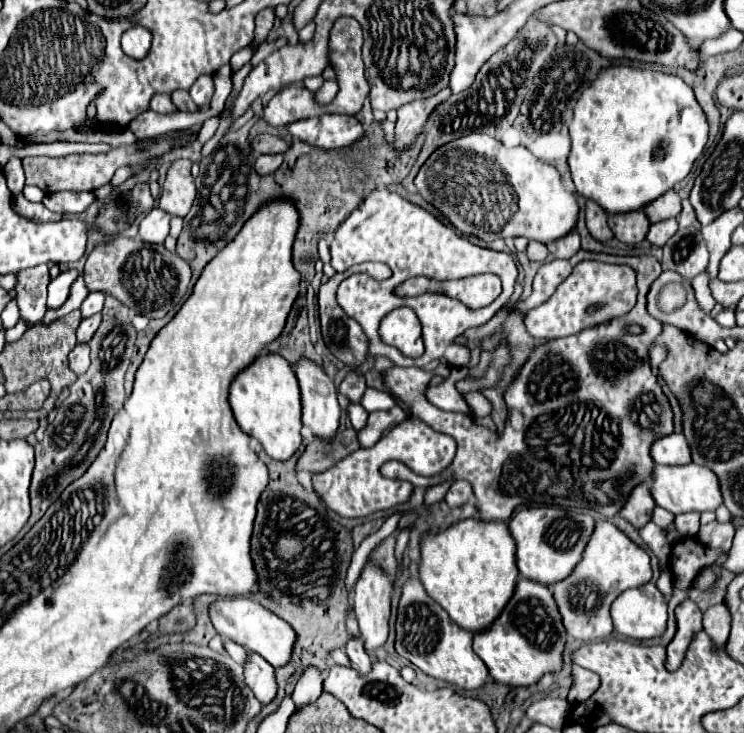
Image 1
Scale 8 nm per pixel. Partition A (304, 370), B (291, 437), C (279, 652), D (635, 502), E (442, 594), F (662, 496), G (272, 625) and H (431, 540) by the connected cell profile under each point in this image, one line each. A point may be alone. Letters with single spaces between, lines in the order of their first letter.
A
B
C G
D
E H
F

